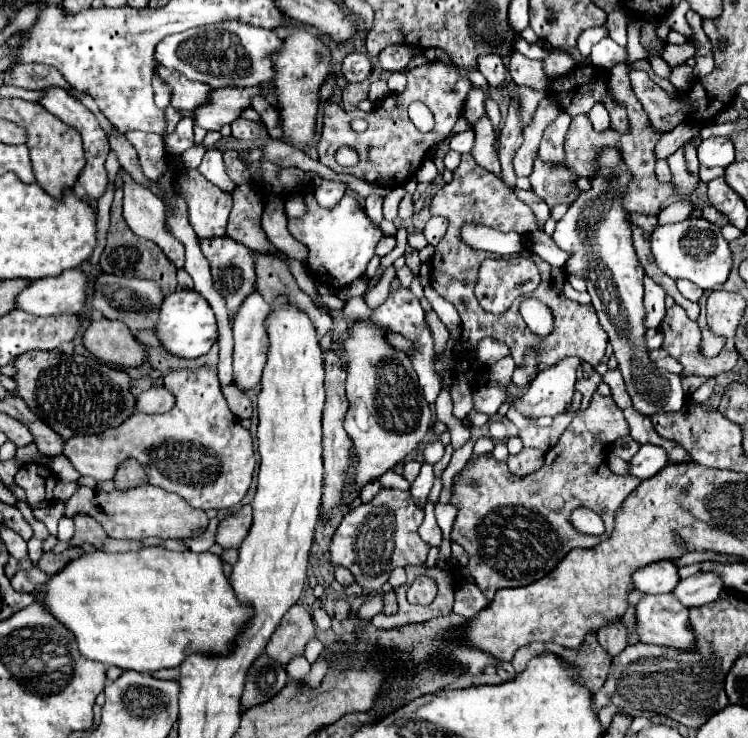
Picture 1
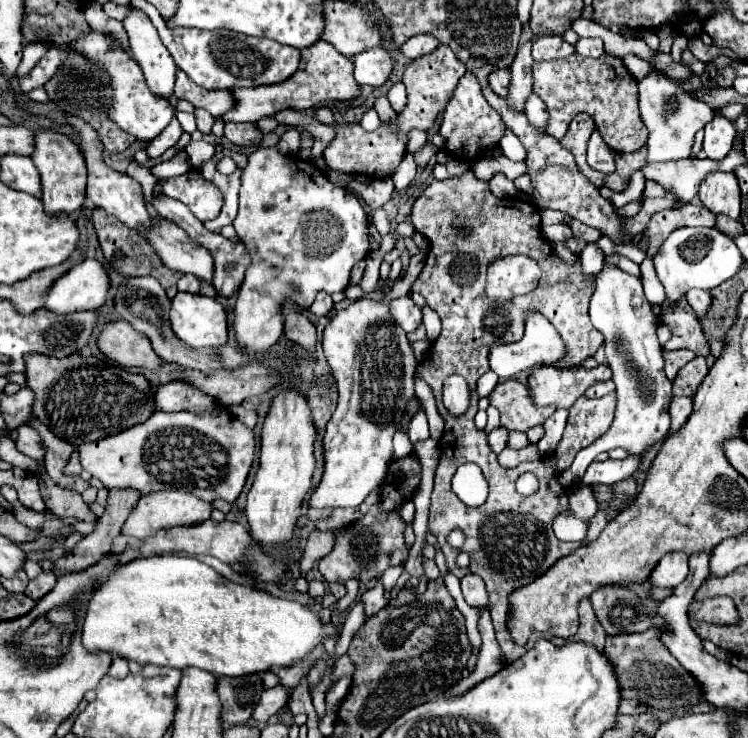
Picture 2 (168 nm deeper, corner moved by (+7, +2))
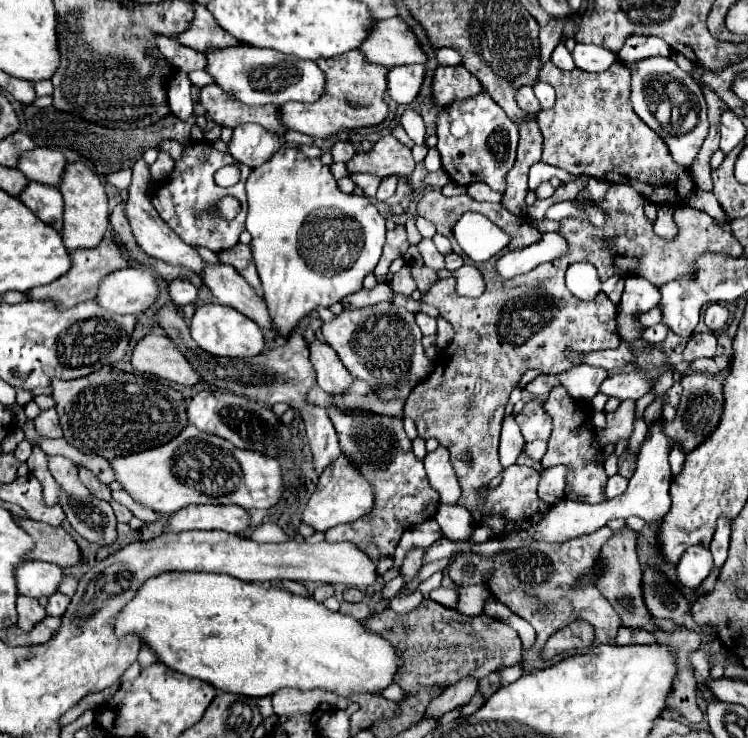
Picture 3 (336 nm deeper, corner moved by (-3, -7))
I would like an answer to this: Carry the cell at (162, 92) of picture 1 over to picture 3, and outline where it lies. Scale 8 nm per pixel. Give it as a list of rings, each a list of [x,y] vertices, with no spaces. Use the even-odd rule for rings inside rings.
[[[192,71],[192,73],[190,73],[190,81],[192,81],[194,87],[200,87],[200,89],[202,89],[204,85],[214,83],[212,75],[210,75],[210,73],[204,73],[204,71]]]

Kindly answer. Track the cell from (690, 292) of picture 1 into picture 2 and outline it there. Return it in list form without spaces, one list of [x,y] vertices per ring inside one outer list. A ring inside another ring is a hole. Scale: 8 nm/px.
[[[688,290],[686,300],[688,300],[690,308],[700,316],[710,306],[712,294],[710,294],[710,290]]]

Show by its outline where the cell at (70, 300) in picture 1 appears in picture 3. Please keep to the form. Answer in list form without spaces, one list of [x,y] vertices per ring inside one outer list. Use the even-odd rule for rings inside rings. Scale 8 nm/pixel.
[[[132,265],[128,269],[110,273],[100,283],[96,301],[104,305],[104,309],[126,315],[142,315],[148,311],[160,293],[160,285],[156,275],[140,265]]]

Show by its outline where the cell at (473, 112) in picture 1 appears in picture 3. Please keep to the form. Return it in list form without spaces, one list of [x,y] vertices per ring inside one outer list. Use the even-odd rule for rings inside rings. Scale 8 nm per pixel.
[[[480,93],[476,97],[454,101],[440,109],[436,117],[436,135],[438,135],[438,151],[442,155],[442,169],[448,173],[448,177],[458,185],[472,185],[476,181],[486,183],[492,191],[504,193],[506,189],[506,175],[514,167],[516,161],[516,147],[518,147],[518,127],[516,123],[504,113],[500,105],[488,97],[488,93]]]

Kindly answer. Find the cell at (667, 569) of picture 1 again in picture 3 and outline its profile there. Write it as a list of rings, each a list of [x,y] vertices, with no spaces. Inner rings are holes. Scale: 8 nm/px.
[[[690,547],[678,563],[678,579],[686,587],[700,587],[700,583],[710,575],[714,559],[708,547]]]

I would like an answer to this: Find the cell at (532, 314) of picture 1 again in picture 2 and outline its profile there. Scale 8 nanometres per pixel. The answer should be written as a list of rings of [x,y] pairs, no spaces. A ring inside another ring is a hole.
[[[540,312],[528,314],[524,326],[524,336],[520,342],[516,344],[494,344],[490,348],[490,370],[494,370],[502,380],[512,378],[518,372],[530,370],[534,366],[546,366],[552,364],[554,360],[558,360],[564,354],[564,342],[558,336],[556,328],[550,324],[550,320],[546,316],[542,316]]]

